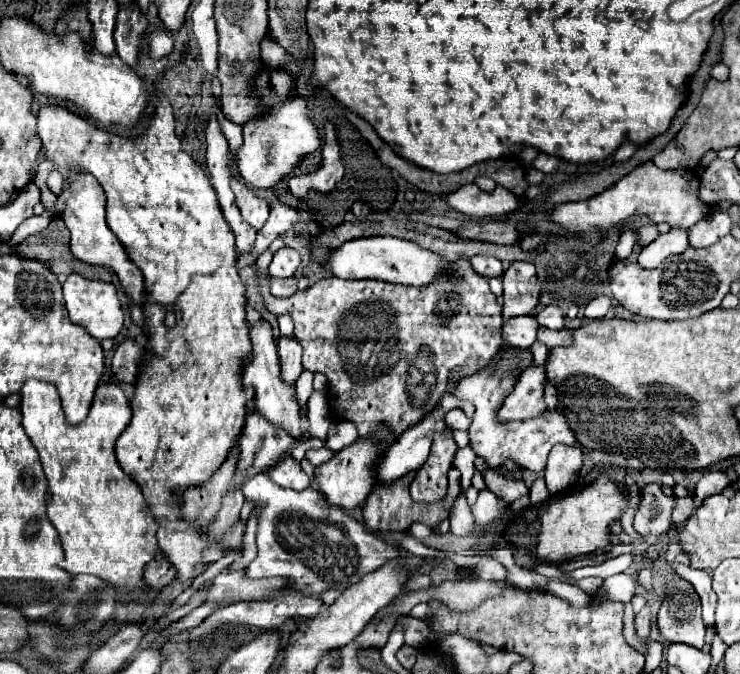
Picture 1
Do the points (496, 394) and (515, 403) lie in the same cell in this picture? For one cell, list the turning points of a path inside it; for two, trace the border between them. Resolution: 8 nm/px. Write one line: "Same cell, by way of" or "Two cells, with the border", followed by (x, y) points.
Two cells, with the border (521, 371), (518, 383), (515, 385), (512, 393), (506, 398), (502, 408), (500, 408), (499, 419), (501, 421), (524, 421), (540, 417), (547, 411)

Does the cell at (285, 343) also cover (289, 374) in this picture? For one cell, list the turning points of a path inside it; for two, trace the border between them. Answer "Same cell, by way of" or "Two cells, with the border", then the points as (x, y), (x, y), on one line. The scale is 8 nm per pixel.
Same cell, by way of (290, 359)

